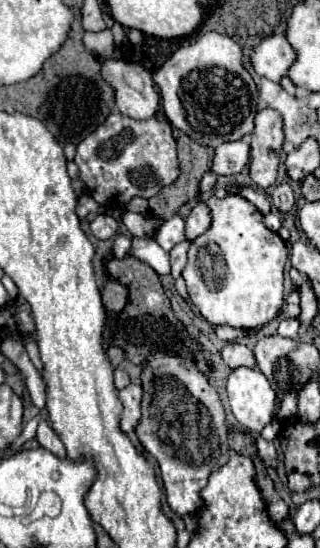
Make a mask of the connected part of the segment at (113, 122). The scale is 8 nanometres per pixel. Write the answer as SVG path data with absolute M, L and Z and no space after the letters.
M117 110L77 146L75 164L79 166L79 176L89 188L89 194L93 196L95 192L95 200L105 208L109 208L107 204L123 206L135 196L151 198L179 176L171 126L167 122L159 122L157 118L135 120Z

